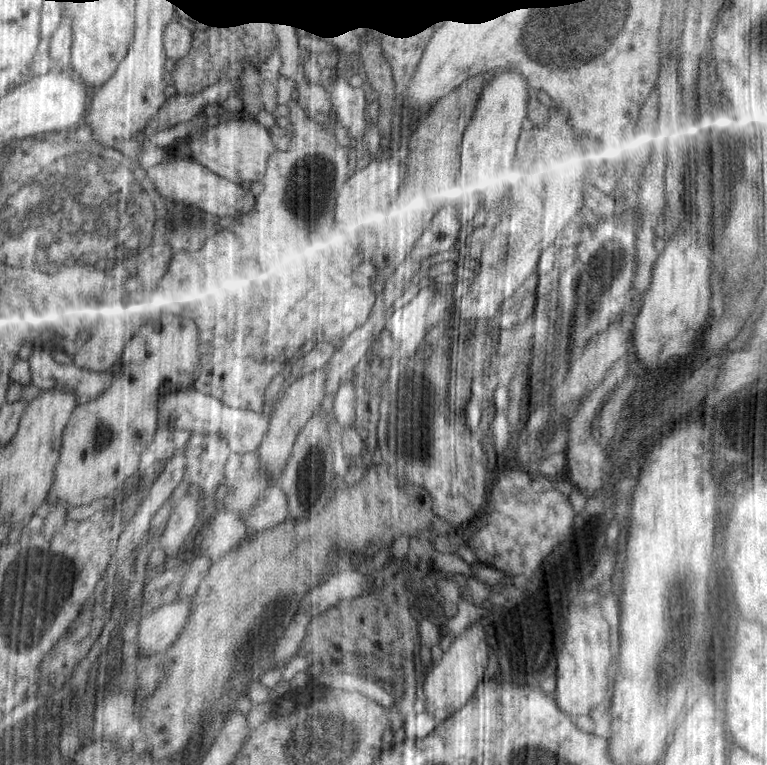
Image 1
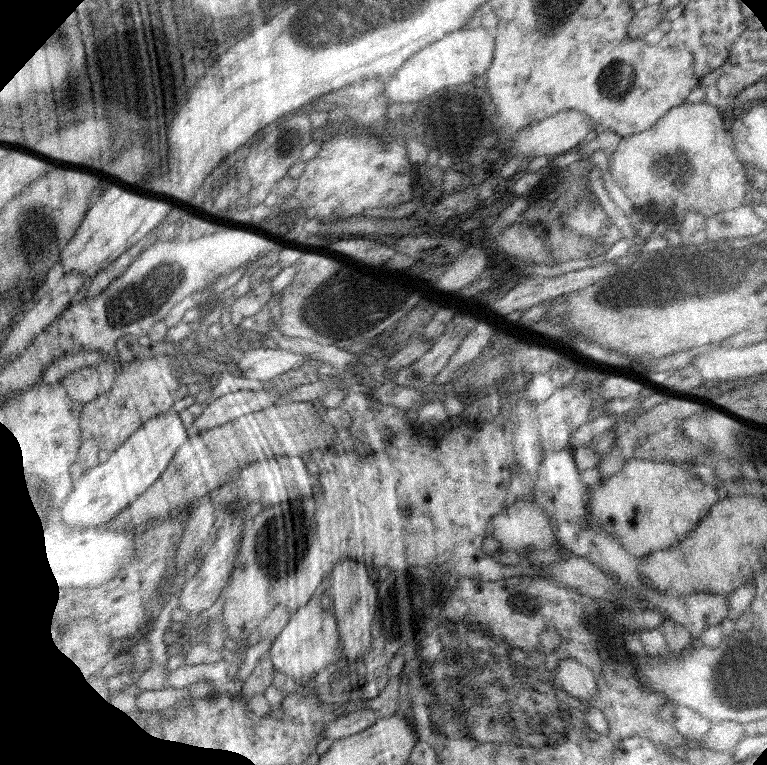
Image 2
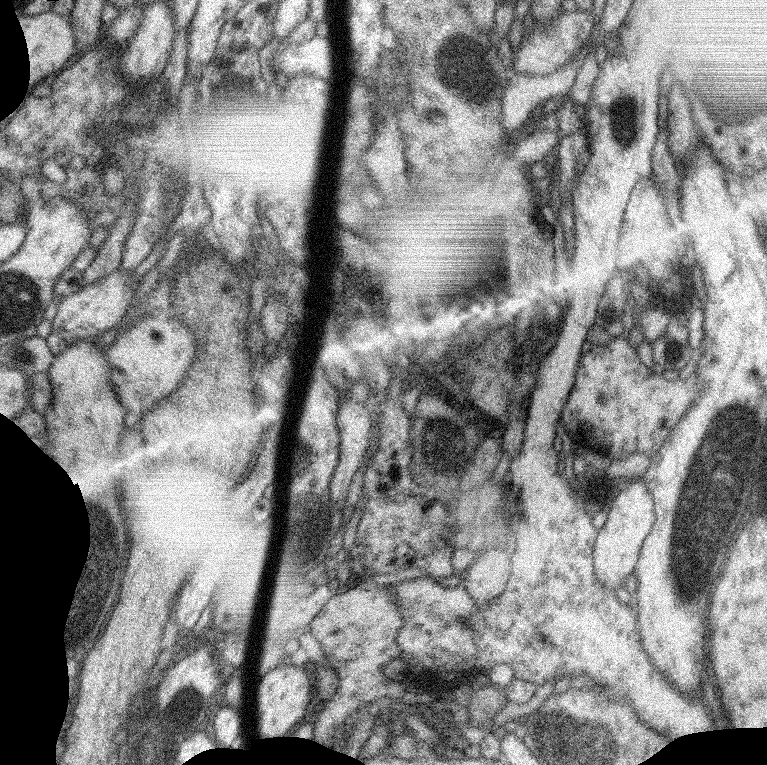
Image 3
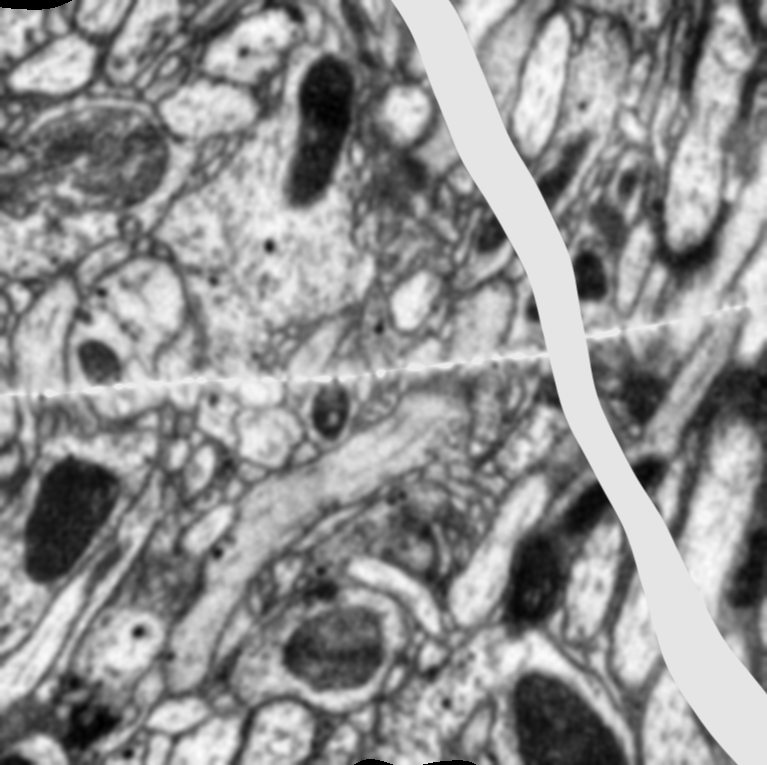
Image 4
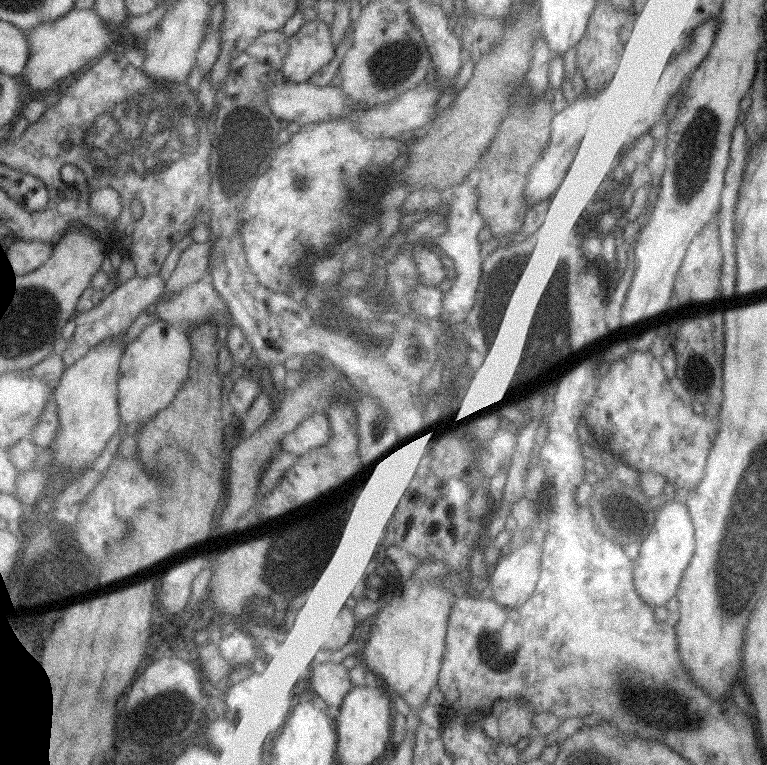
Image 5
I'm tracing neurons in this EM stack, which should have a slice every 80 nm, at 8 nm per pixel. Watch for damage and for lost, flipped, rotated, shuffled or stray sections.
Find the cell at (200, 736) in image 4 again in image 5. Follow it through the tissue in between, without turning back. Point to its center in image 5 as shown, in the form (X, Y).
(304, 752)

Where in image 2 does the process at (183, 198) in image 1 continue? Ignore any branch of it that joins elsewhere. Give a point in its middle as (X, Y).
(355, 600)

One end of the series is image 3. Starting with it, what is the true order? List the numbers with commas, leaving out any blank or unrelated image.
3, 5, 2, 1, 4

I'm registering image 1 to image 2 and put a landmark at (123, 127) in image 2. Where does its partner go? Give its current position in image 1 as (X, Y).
(752, 384)

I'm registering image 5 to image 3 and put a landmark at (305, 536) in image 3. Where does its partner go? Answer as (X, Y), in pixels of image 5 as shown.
(324, 525)

